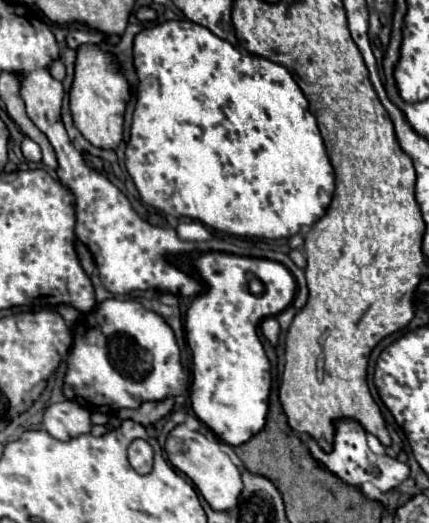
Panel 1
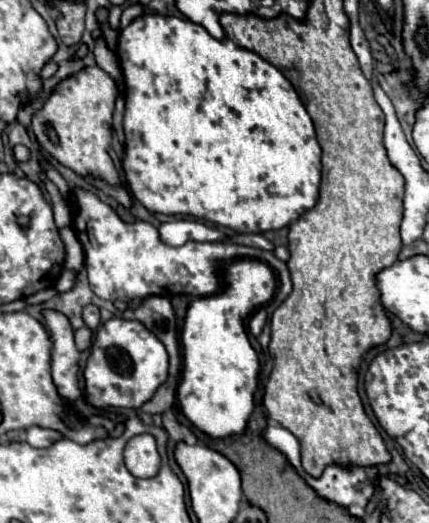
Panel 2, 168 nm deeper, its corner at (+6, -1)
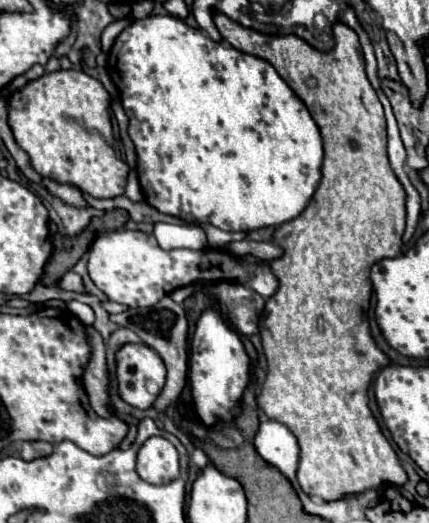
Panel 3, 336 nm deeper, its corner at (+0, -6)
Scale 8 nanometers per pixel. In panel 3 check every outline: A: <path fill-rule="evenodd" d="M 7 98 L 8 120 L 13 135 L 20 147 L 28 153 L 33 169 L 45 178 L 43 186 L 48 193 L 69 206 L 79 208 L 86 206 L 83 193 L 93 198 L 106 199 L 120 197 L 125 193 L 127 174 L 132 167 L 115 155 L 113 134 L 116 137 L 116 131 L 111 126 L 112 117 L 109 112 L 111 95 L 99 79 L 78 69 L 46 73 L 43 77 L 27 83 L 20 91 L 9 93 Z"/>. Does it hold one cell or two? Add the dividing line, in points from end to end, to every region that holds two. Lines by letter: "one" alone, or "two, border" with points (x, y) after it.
A: two, border (45, 179), (73, 184), (82, 193)

